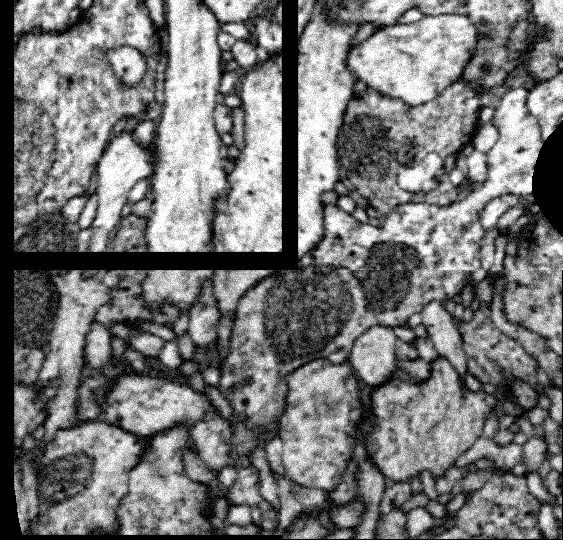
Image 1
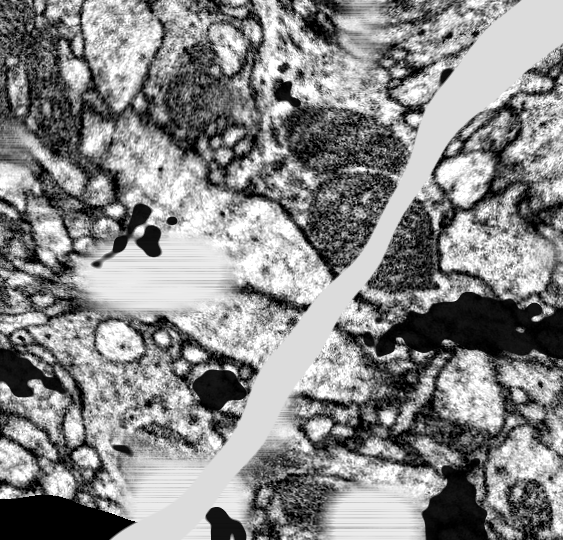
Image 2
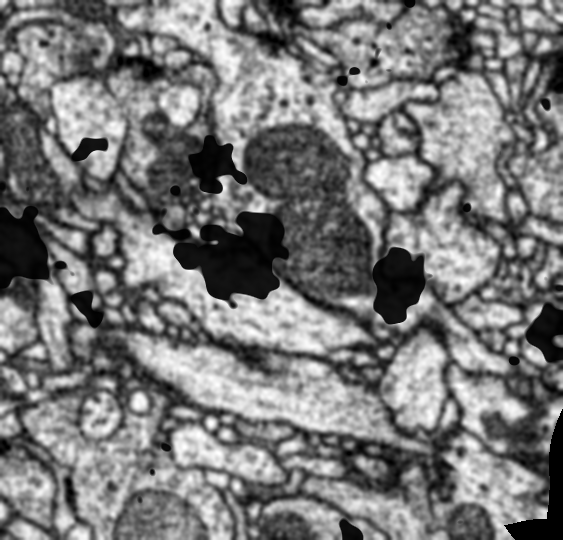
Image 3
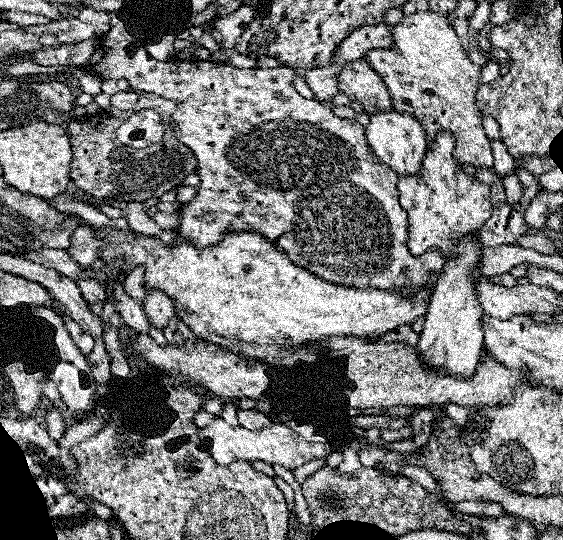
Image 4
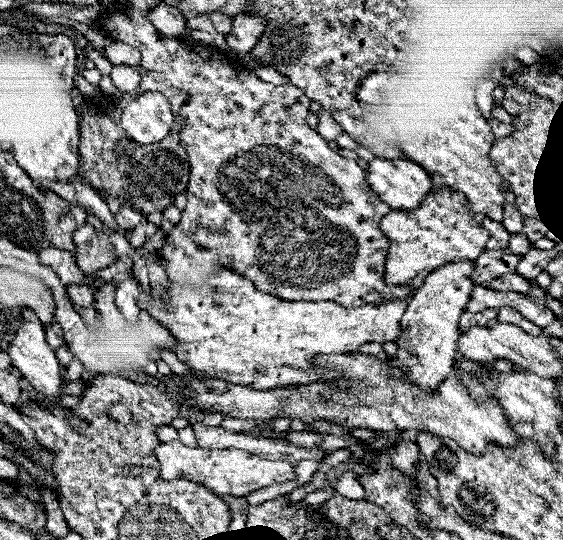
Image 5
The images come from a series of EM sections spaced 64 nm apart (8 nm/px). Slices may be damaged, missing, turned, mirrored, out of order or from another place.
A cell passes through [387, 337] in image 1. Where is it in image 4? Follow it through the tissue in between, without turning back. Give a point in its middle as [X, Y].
[402, 143]

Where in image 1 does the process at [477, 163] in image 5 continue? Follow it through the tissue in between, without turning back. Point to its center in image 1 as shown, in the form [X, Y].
[432, 427]

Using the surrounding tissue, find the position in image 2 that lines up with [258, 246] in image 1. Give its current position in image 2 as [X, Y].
[299, 270]

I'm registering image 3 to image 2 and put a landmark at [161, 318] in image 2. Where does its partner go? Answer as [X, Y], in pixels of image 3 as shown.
[136, 378]

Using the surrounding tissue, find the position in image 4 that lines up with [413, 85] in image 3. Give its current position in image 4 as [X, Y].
[359, 38]

